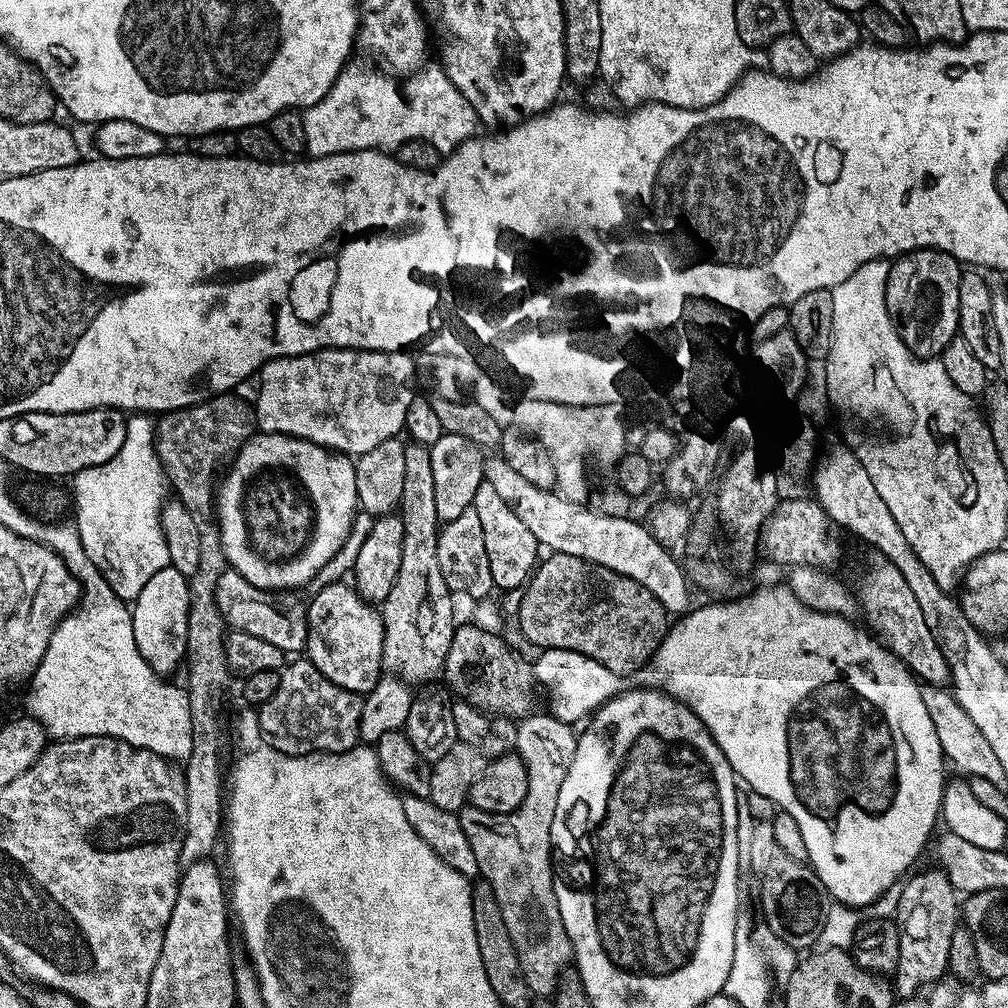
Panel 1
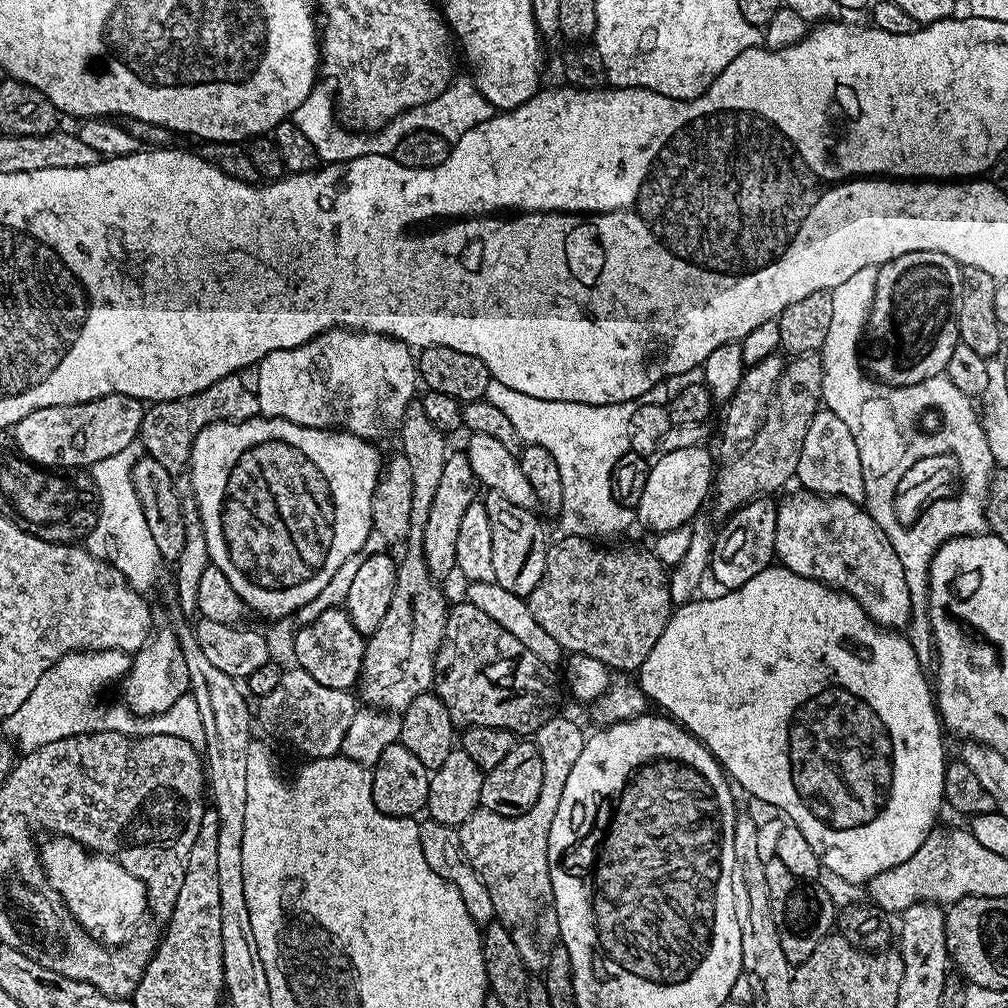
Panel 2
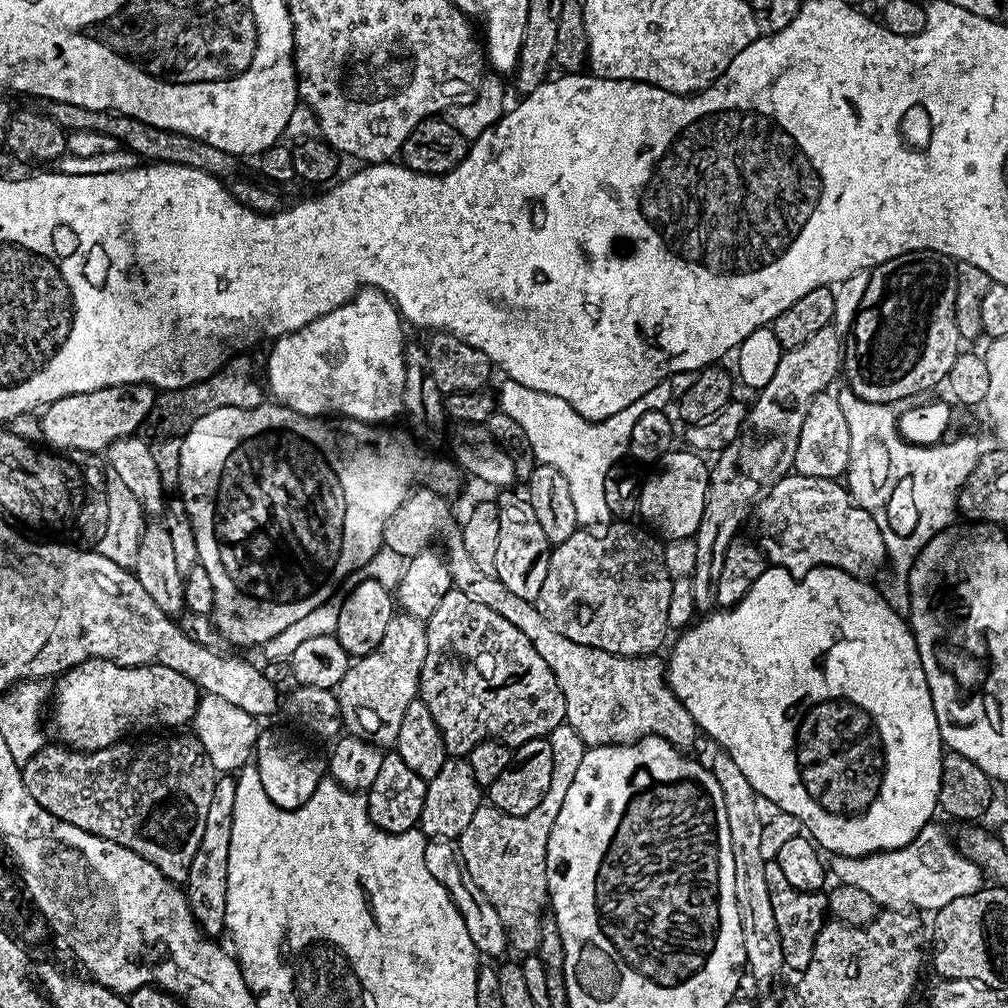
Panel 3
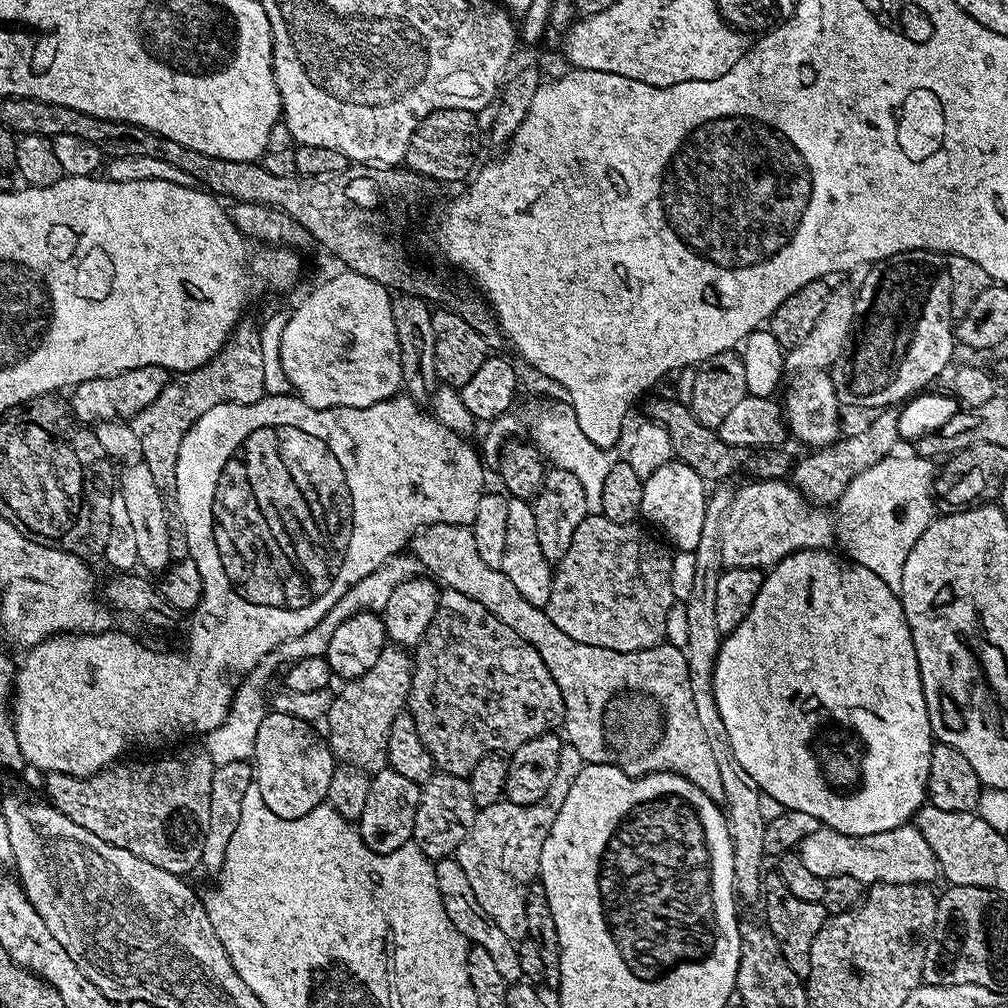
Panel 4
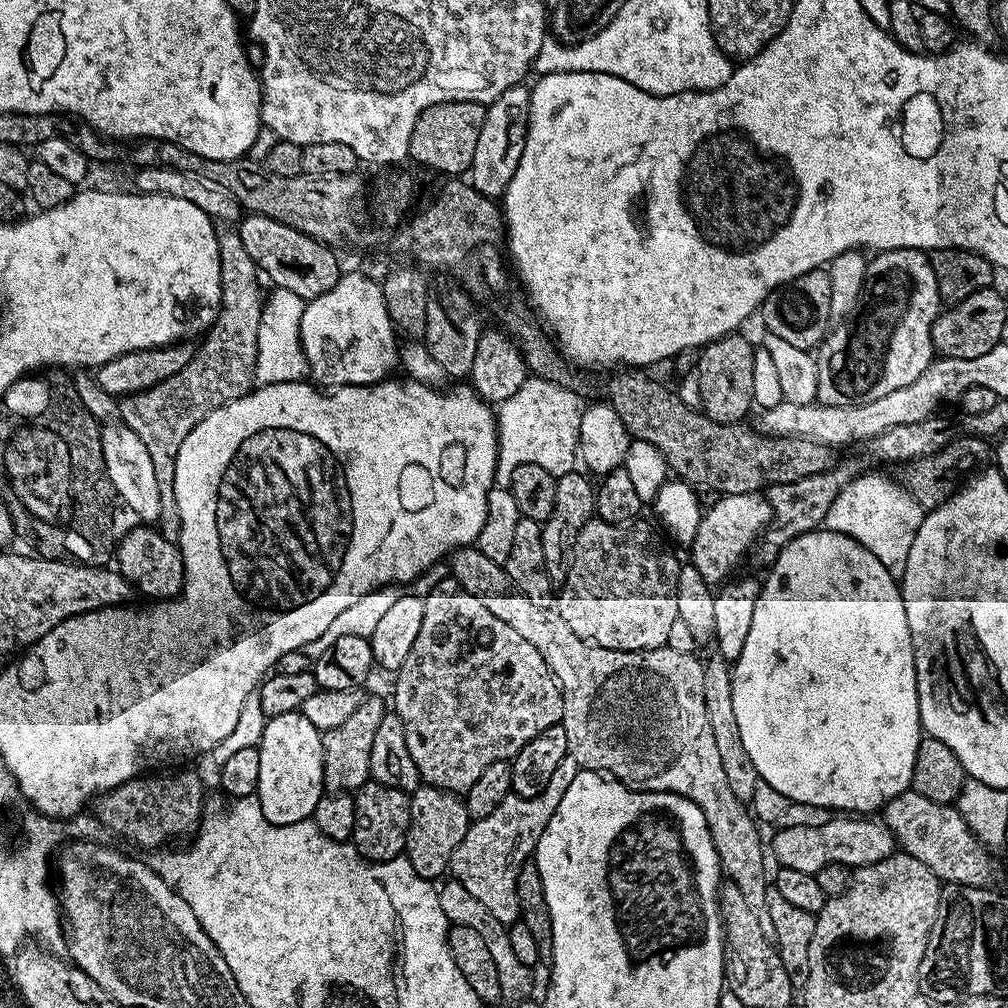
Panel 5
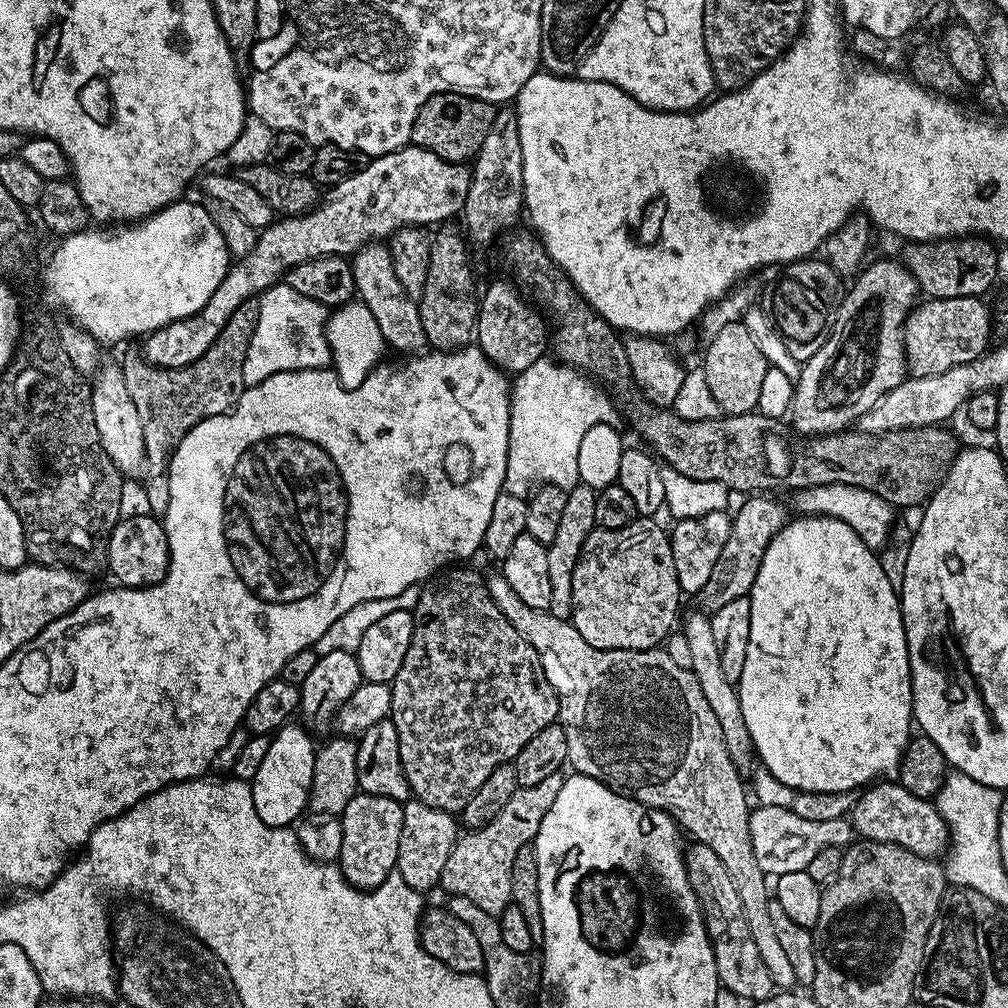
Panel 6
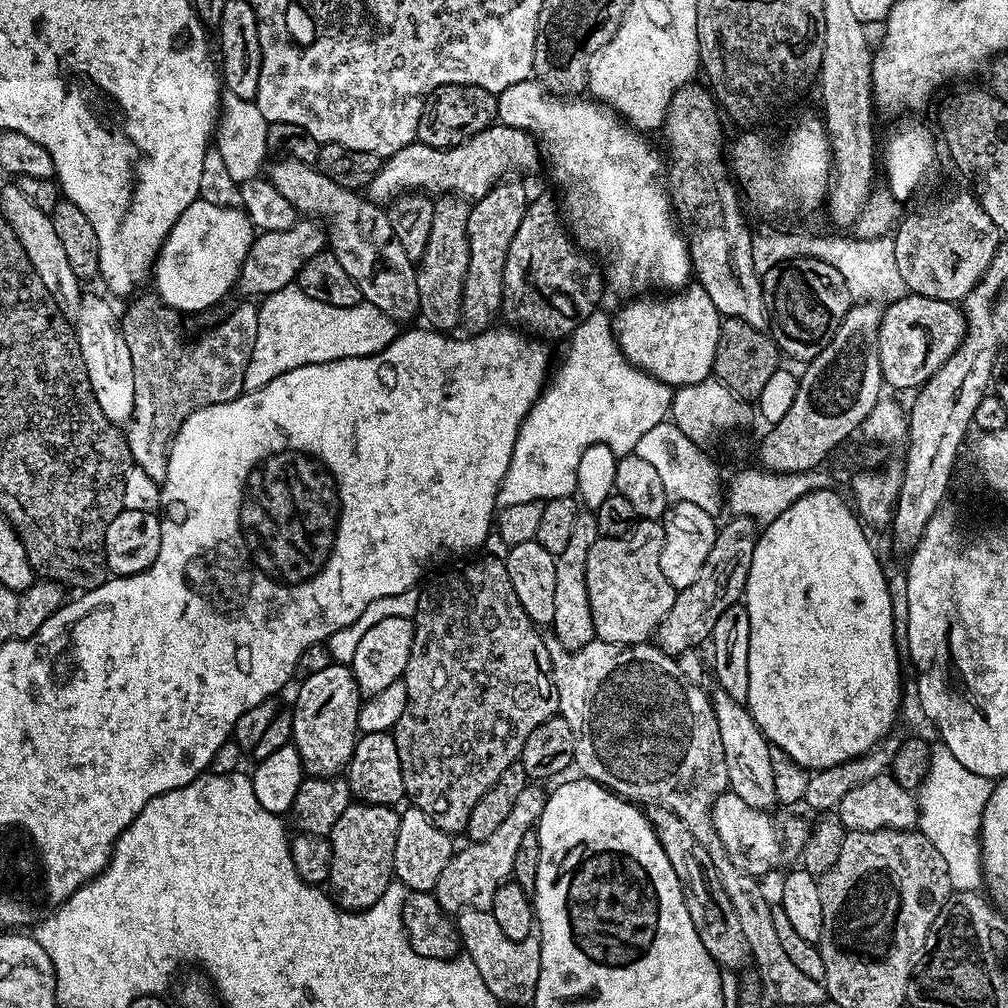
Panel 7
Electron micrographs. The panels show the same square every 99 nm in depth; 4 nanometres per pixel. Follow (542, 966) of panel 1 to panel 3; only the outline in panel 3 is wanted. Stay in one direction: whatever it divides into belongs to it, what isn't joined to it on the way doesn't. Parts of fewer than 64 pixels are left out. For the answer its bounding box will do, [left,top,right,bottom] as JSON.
[458,722,586,954]

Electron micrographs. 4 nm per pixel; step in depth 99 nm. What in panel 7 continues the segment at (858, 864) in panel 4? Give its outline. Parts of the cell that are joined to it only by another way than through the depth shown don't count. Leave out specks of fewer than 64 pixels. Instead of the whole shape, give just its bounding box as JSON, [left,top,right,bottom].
[712,791,804,878]

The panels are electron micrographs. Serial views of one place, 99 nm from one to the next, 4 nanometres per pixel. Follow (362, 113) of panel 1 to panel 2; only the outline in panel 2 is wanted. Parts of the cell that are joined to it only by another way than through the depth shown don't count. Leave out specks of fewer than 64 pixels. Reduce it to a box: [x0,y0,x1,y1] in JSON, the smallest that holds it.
[290,79,494,164]

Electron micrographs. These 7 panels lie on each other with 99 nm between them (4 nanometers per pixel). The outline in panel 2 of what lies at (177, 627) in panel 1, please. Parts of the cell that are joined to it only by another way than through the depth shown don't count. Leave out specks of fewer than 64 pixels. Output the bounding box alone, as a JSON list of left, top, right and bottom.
[123,634,188,718]

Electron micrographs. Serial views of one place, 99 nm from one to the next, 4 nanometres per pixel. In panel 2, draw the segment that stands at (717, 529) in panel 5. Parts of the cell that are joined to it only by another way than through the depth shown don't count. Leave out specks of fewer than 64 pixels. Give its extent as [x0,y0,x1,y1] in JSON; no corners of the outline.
[775,490,912,630]

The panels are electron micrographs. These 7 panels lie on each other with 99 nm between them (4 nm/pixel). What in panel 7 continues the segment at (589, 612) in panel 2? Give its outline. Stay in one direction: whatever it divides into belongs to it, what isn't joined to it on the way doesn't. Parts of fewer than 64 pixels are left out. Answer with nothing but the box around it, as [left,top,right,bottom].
[586,520,678,644]

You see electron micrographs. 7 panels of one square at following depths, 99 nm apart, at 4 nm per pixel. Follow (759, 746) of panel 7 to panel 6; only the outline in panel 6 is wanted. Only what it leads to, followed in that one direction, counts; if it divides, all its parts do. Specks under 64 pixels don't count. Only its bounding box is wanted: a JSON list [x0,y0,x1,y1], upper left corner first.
[682,610,755,774]

